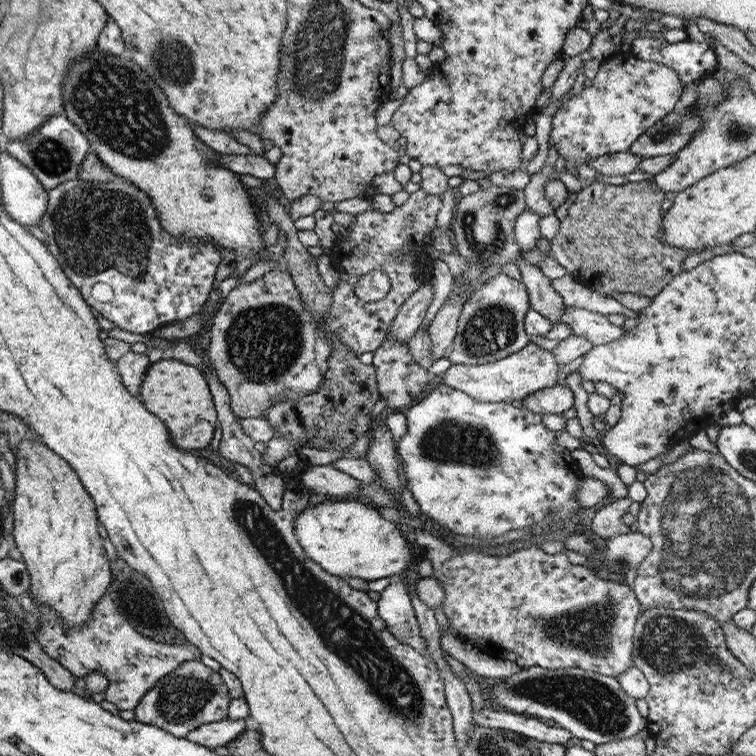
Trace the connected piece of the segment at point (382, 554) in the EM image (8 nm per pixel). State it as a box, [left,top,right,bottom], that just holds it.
[296,499,416,579]

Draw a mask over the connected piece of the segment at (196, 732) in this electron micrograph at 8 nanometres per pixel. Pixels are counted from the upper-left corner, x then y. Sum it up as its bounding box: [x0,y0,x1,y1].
[185,719,246,748]

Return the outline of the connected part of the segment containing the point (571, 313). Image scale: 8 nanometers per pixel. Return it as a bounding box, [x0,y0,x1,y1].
[561,307,628,347]

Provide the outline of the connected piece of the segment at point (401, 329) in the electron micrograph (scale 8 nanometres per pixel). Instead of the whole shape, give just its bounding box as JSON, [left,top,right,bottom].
[387,282,434,344]

